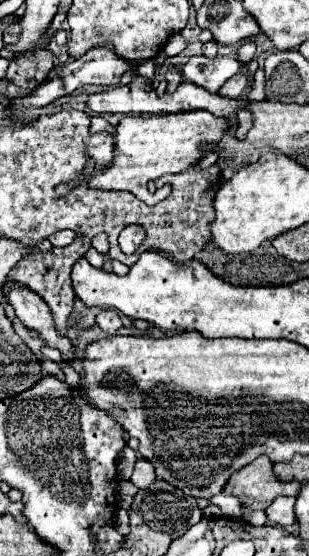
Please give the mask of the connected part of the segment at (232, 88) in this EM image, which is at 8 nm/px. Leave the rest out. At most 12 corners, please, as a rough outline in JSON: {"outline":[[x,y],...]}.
{"outline":[[243,74],[229,78],[219,96],[243,98],[249,80]]}

